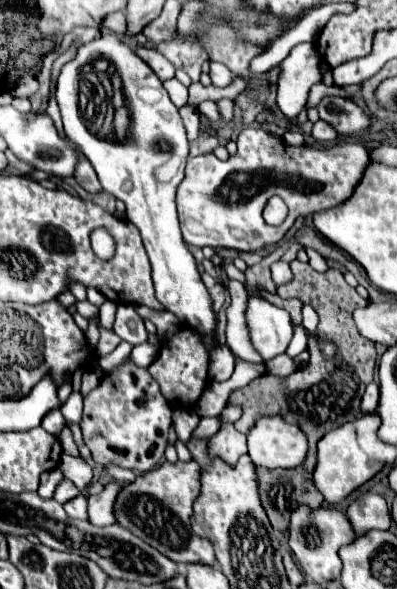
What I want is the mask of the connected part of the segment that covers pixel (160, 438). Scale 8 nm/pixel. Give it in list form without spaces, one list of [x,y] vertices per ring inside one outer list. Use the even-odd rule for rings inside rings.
[[[124,360],[124,364],[106,374],[100,380],[98,388],[84,398],[84,442],[90,448],[92,458],[102,466],[114,462],[130,470],[146,472],[154,468],[164,456],[172,426],[170,416],[172,408],[146,368],[138,368],[132,362]]]

